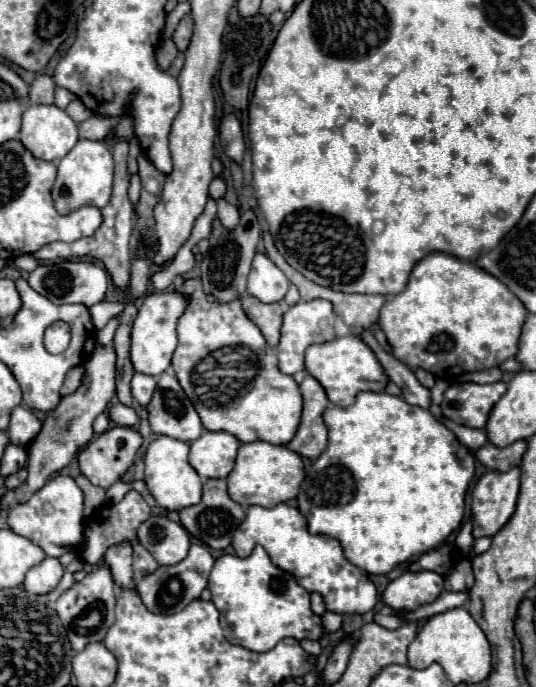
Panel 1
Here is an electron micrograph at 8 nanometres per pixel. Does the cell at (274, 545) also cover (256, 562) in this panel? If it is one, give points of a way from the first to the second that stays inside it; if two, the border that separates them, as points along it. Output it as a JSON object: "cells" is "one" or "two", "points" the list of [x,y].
{"cells":"two","points":[[236,554],[242,558],[249,557],[258,544],[262,545],[269,554],[271,563],[275,567],[280,567],[283,571],[288,571],[296,580]]}

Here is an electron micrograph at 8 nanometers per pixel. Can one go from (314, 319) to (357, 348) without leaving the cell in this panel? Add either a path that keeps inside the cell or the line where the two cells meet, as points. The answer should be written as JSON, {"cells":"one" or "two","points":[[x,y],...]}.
{"cells":"two","points":[[305,372],[306,350],[310,346],[313,346],[314,344],[332,341],[333,339],[336,339],[336,336],[338,334]]}

